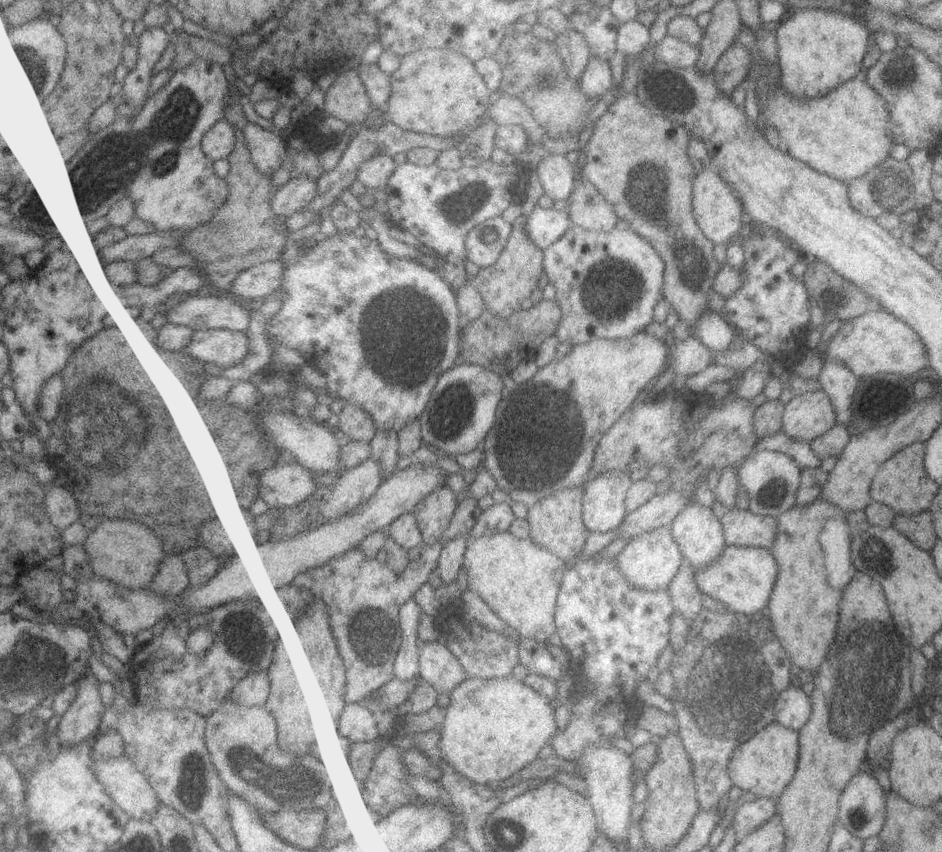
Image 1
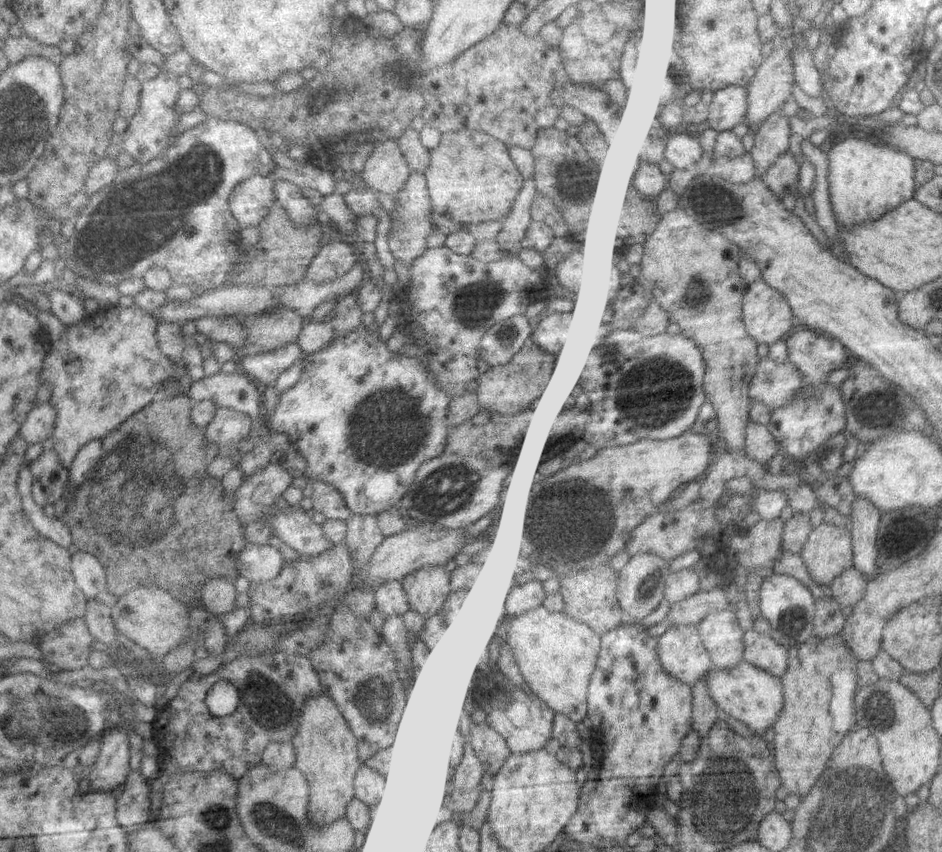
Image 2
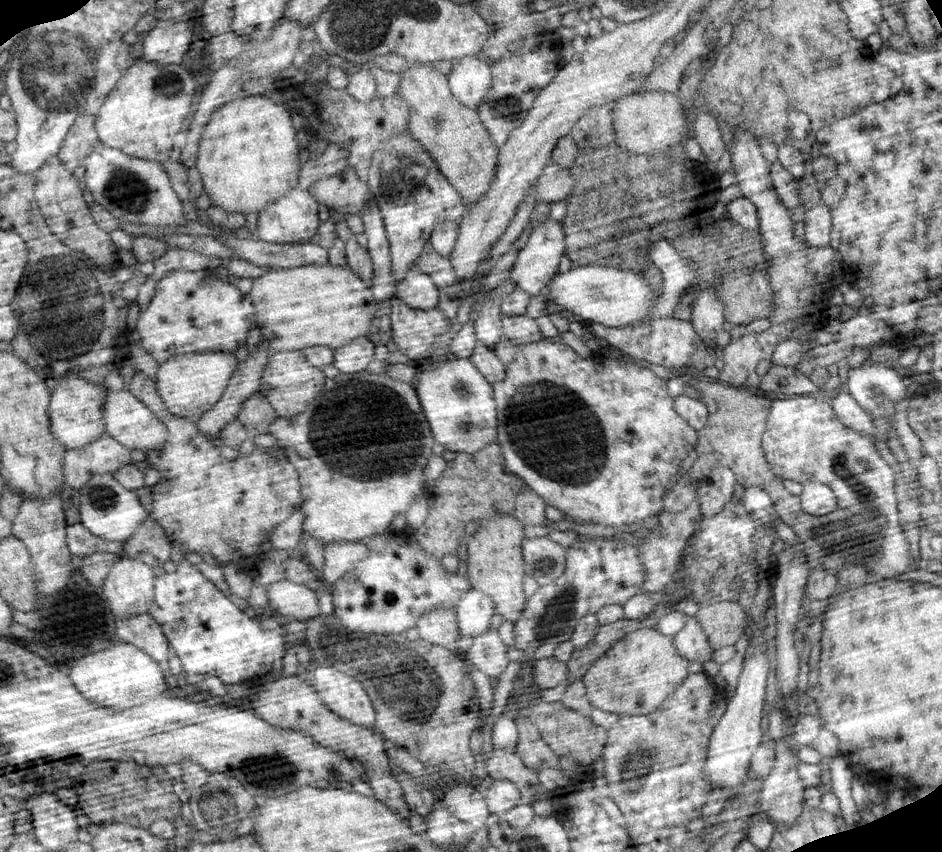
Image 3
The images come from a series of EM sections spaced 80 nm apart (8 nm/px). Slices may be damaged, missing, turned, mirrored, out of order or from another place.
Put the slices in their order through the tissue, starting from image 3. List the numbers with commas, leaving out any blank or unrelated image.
3, 1, 2

